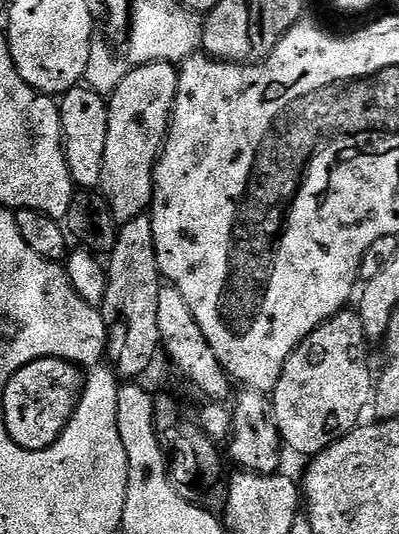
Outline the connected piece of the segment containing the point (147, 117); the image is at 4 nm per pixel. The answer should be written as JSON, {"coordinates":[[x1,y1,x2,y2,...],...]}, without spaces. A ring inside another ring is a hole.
{"coordinates":[[153,62,127,69,120,84,109,95,108,144,104,147,104,172,100,193,108,200,112,216,120,224,136,220,145,215,150,208,154,195,154,168,158,156,166,145,166,136,170,132,170,113,174,111,176,88,178,87,179,67,172,62]]}

